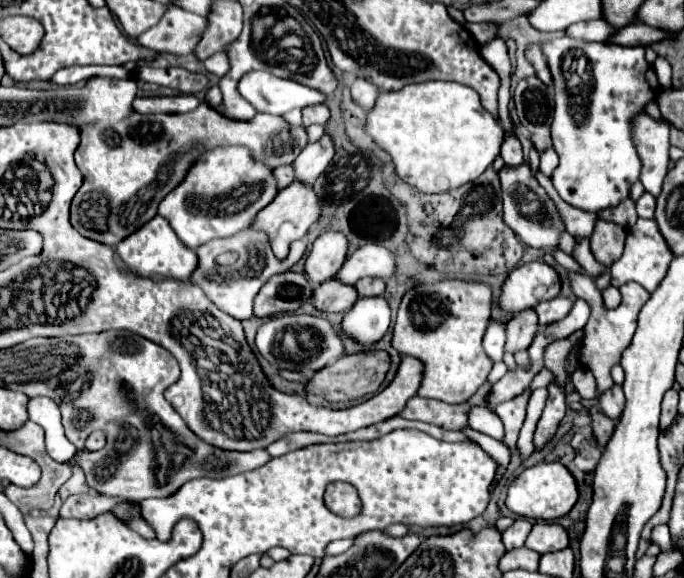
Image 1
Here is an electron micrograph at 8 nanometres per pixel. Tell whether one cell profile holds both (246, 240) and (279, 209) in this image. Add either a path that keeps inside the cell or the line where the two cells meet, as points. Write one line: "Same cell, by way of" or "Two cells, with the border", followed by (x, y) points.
Two cells, with the border (252, 228), (262, 231), (266, 236), (269, 236), (270, 248), (272, 248), (278, 260), (287, 258), (290, 244), (293, 241), (307, 239)

